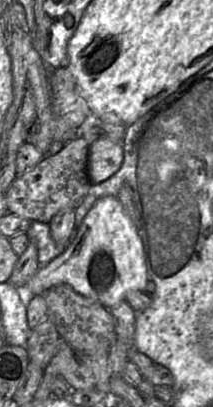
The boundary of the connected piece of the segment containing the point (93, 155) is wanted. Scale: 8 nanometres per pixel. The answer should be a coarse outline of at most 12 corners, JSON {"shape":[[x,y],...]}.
{"shape":[[123,142],[91,144],[87,173],[99,184],[121,167]]}

